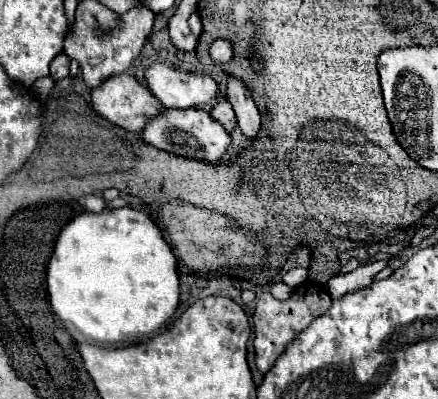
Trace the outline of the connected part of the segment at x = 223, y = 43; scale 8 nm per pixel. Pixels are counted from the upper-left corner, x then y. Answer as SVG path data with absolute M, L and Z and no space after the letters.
M217 39L211 44L209 53L216 63L227 63L233 57L232 44L224 39Z

